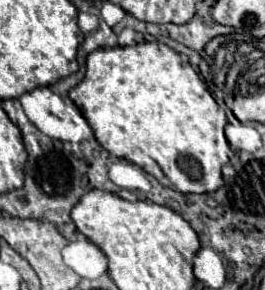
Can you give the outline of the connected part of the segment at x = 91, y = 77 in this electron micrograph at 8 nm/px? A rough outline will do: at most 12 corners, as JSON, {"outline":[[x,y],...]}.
{"outline":[[166,44],[98,48],[68,96],[110,156],[224,184],[226,114]]}

